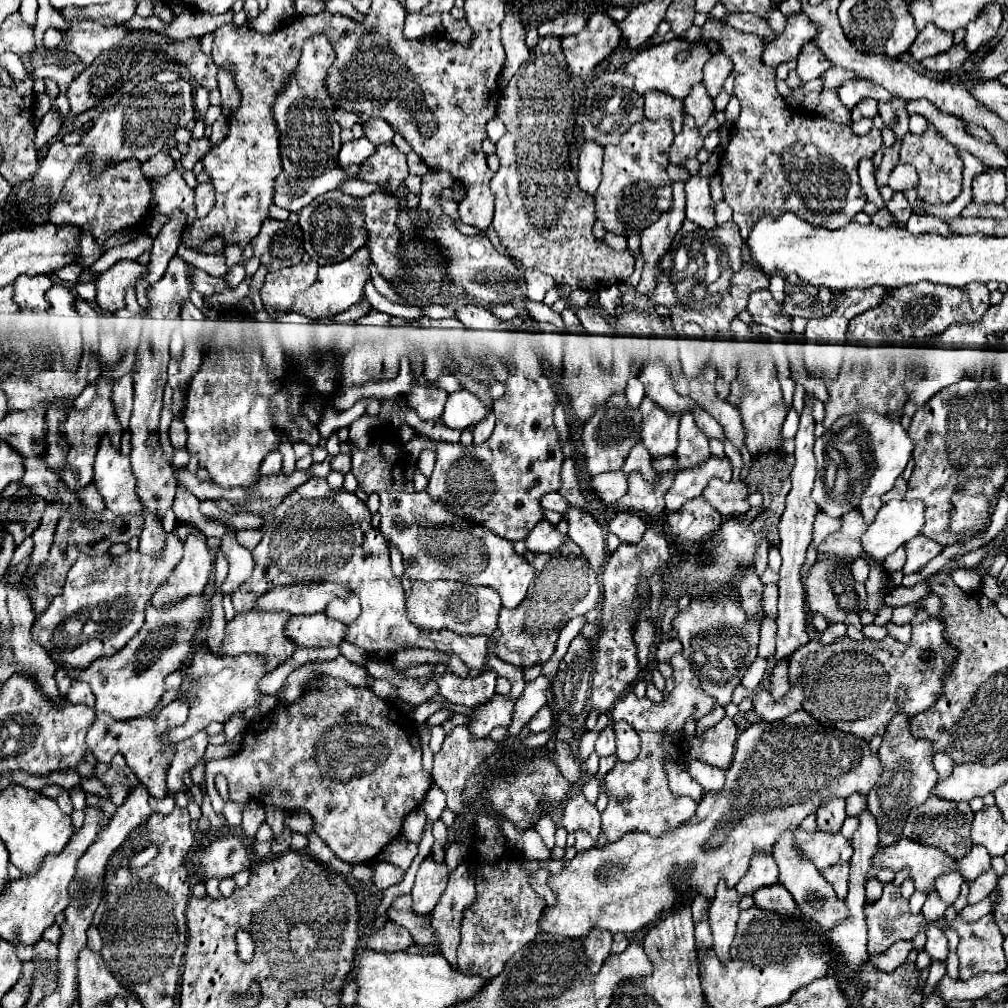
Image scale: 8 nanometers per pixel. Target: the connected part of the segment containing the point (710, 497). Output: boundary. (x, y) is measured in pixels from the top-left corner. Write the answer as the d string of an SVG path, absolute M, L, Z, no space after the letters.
M711 479L711 483L701 493L711 507L715 507L723 517L733 513L747 513L749 503L745 501L745 495L749 493L747 485L743 481L729 481L723 483L721 479Z

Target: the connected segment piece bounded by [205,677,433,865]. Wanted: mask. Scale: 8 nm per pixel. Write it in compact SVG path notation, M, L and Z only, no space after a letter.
M323 677L319 683L305 687L301 697L291 705L277 703L265 717L249 723L239 753L227 759L213 759L205 767L207 775L225 775L229 799L235 803L245 805L255 799L261 805L273 805L283 811L307 811L313 819L313 831L339 859L363 865L399 837L403 819L421 805L433 783L431 775L421 767L421 743L417 733L399 719L393 705L379 699L367 687L353 687L333 677Z

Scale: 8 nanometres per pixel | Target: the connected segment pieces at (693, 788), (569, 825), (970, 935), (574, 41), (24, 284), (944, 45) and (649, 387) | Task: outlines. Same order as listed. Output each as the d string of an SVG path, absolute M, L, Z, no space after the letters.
M665 761L665 773L667 773L669 787L675 795L689 795L695 801L699 801L703 797L701 785L675 761Z
M575 791L565 803L563 825L569 833L587 831L593 837L593 843L597 843L597 835L601 833L601 815L595 805L583 797L581 791Z
M985 915L975 923L963 923L963 919L955 917L949 923L959 935L959 979L967 981L977 973L1001 973L1007 967L1003 955L1003 935L999 927L995 927L993 919Z
M593 13L587 25L563 39L563 55L573 75L583 77L589 75L603 59L607 59L619 45L621 35L605 13Z
M37 275L37 277L19 277L15 279L13 287L13 301L19 307L27 307L27 309L39 309L39 307L47 307L49 303L45 301L45 293L51 287L51 279L45 275Z
M927 25L911 45L911 55L915 61L923 61L925 57L939 55L953 47L953 35L947 31L939 31L935 25Z
M651 363L647 365L641 375L639 375L639 381L643 383L645 387L645 395L655 403L659 405L663 411L675 415L675 413L683 413L683 411L689 411L695 403L687 397L681 397L673 391L673 385L671 385L671 379L669 379L669 371L661 365L661 363Z

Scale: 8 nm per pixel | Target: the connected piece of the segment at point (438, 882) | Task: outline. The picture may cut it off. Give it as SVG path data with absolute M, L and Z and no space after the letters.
M427 857L421 863L411 891L413 911L417 915L429 915L435 909L435 905L439 903L439 897L447 887L447 875L449 875L447 865L435 863L433 857Z

